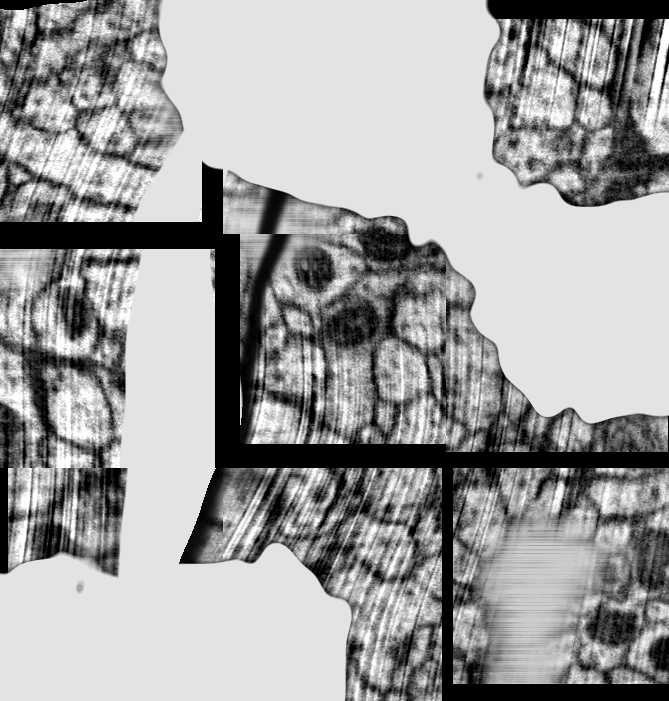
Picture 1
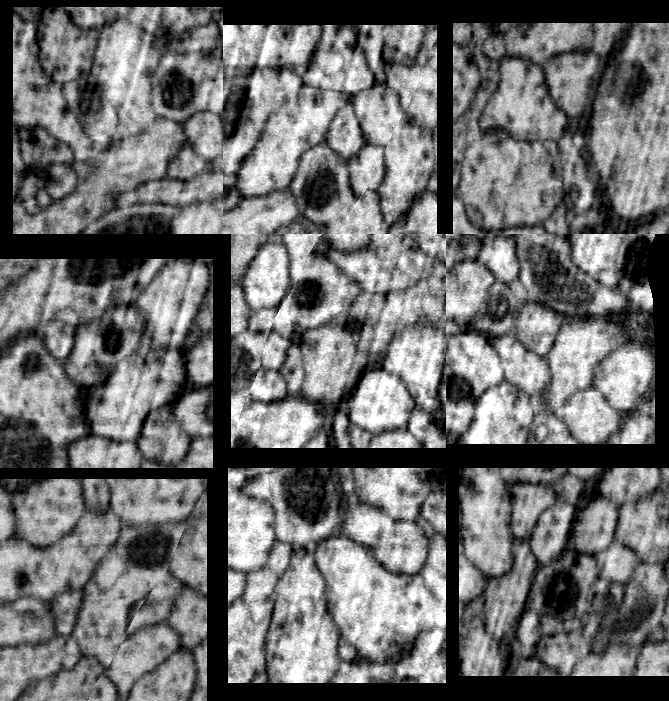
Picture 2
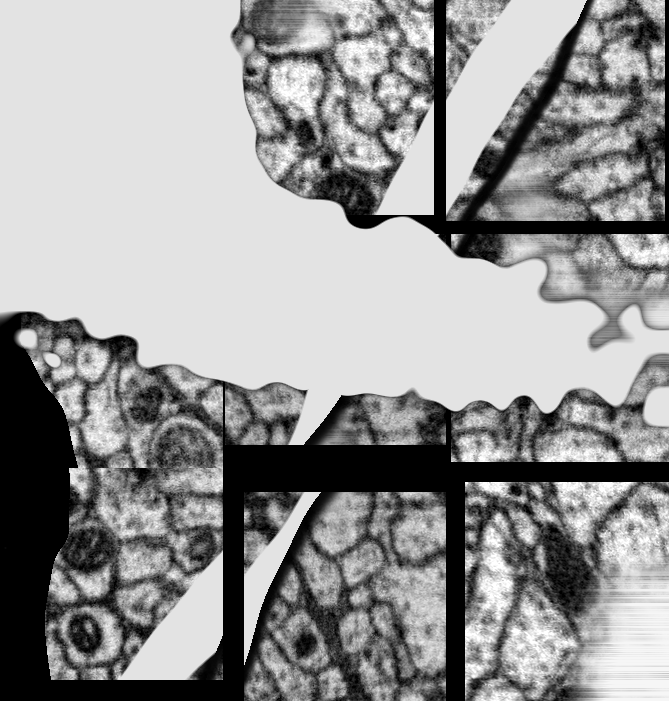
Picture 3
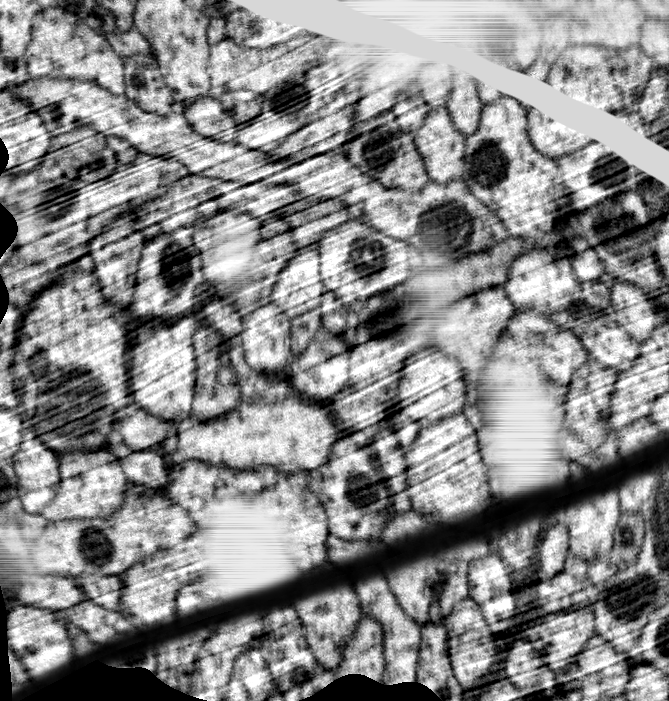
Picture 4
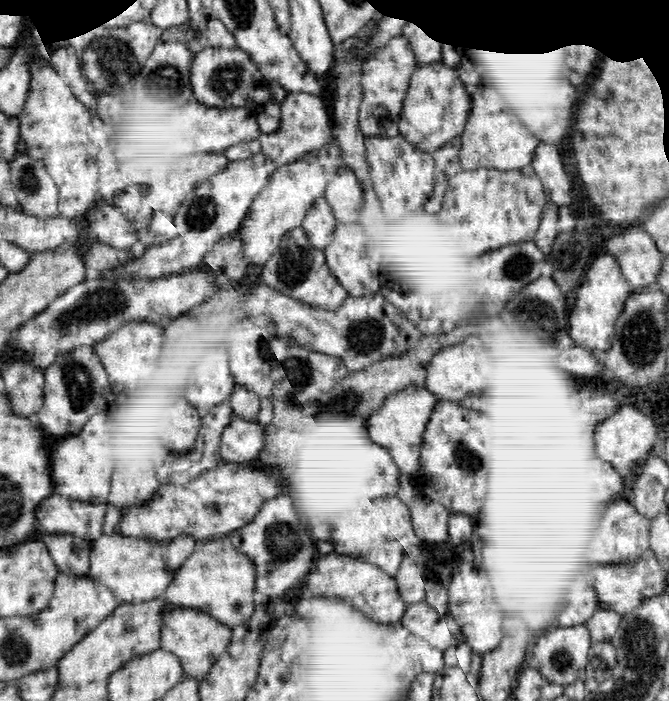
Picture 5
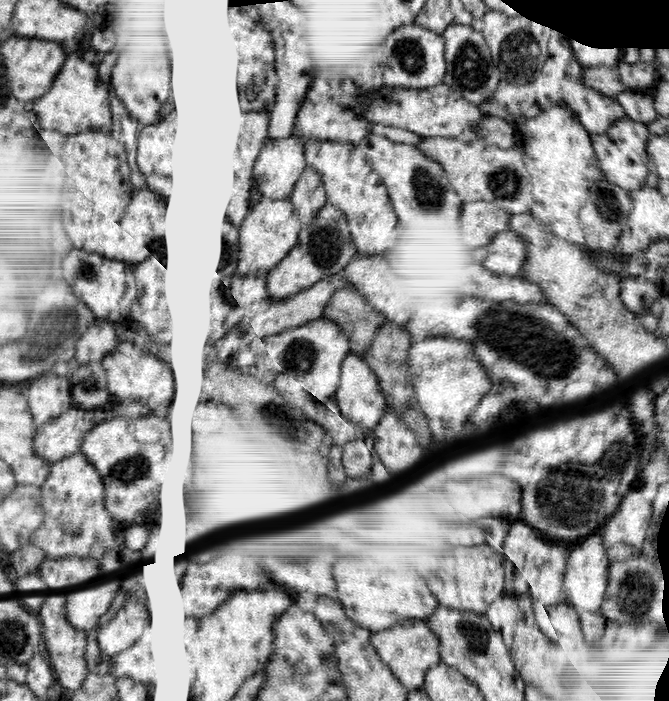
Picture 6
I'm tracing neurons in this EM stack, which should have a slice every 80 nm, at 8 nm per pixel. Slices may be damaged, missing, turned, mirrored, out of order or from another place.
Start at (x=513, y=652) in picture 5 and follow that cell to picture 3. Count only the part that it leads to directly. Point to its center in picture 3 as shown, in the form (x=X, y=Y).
(x=324, y=579)

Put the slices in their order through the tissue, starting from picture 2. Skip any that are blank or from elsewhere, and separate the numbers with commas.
2, 6, 5, 4, 1, 3

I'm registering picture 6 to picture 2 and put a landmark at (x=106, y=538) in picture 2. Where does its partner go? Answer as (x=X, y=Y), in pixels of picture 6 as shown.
(x=504, y=629)

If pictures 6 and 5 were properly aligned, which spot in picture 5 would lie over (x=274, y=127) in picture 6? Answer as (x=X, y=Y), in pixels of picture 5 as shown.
(x=358, y=153)

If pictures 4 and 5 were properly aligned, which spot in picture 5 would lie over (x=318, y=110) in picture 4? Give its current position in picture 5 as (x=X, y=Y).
(x=226, y=229)

